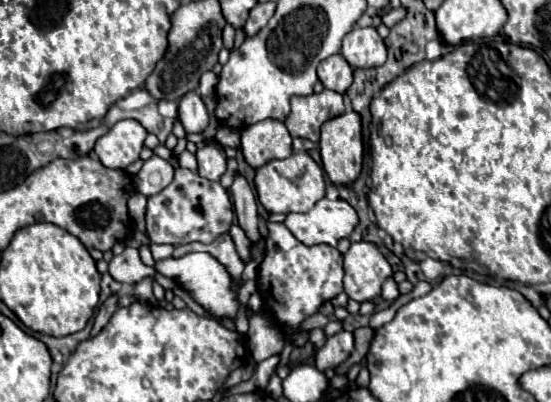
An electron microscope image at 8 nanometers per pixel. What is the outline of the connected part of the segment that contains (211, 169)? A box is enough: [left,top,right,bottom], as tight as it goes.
[197,146,227,180]

